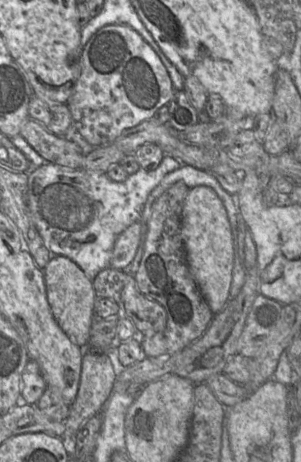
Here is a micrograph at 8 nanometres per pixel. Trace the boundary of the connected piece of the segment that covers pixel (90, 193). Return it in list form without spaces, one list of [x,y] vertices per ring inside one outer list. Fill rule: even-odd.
[[[164,155],[159,166],[152,171],[139,169],[128,175],[123,182],[114,182],[105,172],[84,169],[70,169],[45,162],[28,172],[26,204],[32,221],[45,246],[56,256],[64,256],[73,261],[91,281],[103,269],[109,267],[114,244],[118,236],[131,224],[139,221],[143,206],[152,192],[168,173],[179,169],[183,164],[171,156]]]

